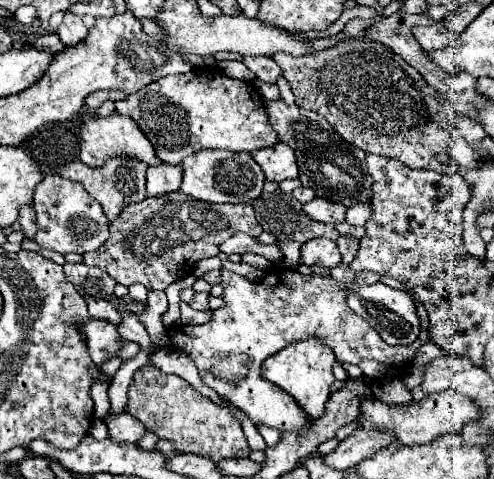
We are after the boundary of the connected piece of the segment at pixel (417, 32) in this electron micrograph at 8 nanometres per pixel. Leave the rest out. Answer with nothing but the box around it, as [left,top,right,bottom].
[412,21,456,49]

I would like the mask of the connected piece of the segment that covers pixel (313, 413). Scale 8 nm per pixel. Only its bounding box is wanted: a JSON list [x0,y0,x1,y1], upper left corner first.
[262,337,336,419]

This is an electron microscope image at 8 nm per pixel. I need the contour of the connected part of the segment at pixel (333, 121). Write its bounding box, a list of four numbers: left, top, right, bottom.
[274,37,456,173]

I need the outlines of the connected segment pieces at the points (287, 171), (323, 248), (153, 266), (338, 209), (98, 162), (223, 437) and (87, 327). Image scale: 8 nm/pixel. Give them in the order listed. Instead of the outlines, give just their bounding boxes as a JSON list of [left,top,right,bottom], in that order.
[[252,143,298,181],[300,239,342,267],[82,191,262,291],[304,197,346,225],[80,113,162,167],[126,365,250,461],[80,317,120,367]]

